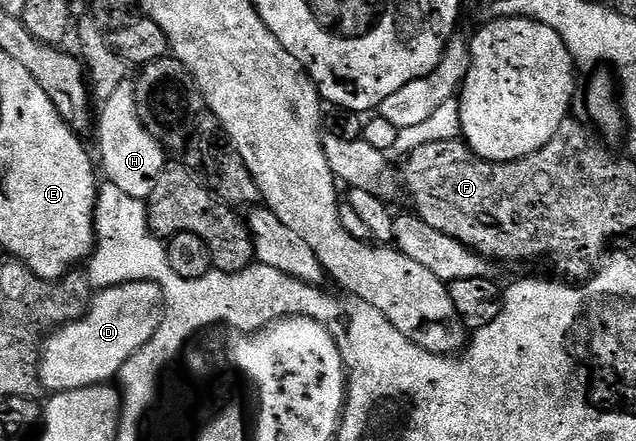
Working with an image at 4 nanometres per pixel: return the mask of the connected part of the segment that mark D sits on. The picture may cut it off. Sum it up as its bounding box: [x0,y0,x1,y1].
[38,282,164,394]

